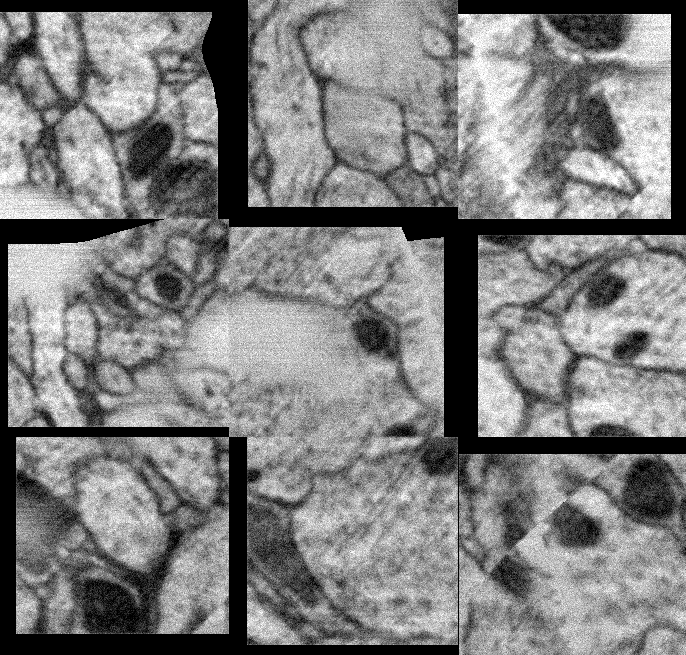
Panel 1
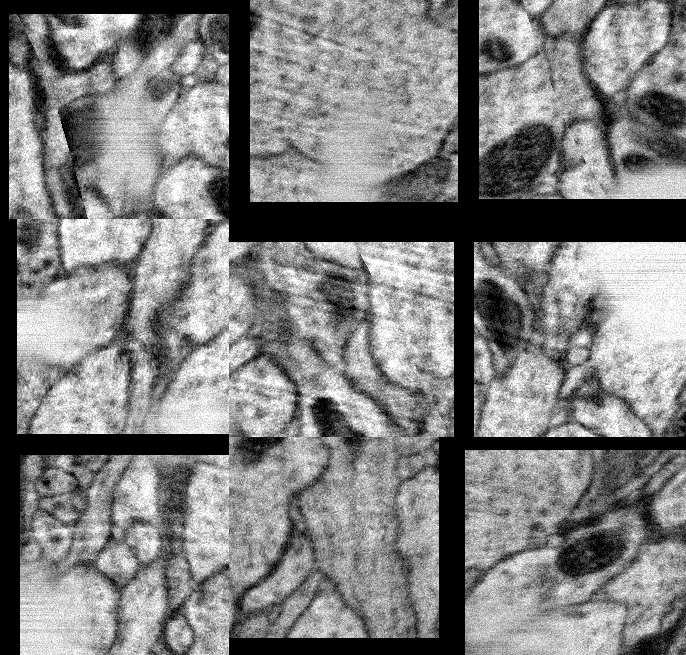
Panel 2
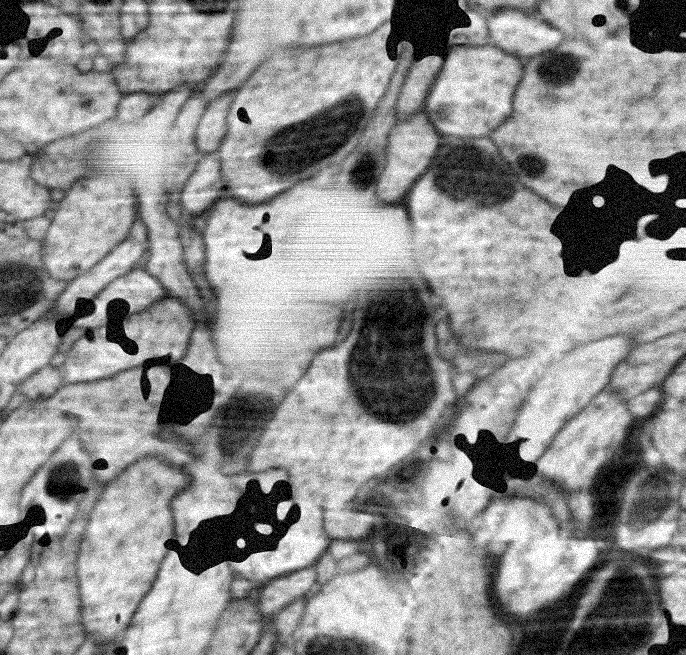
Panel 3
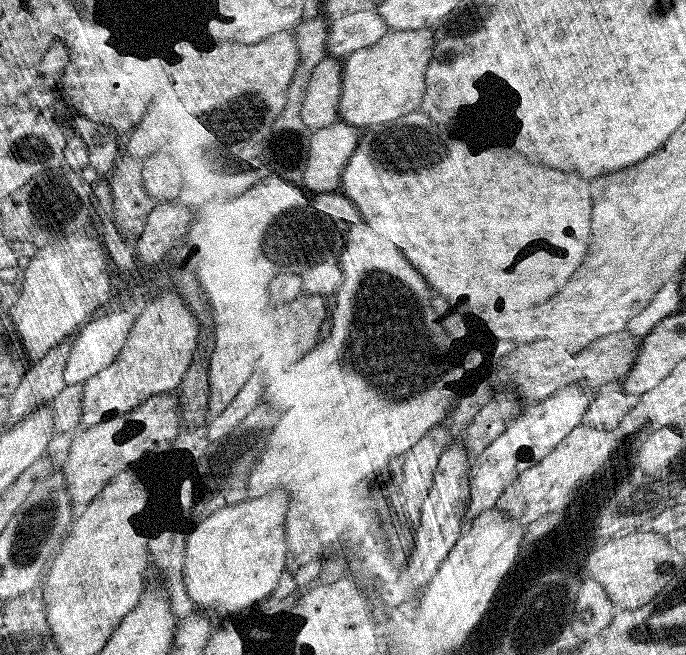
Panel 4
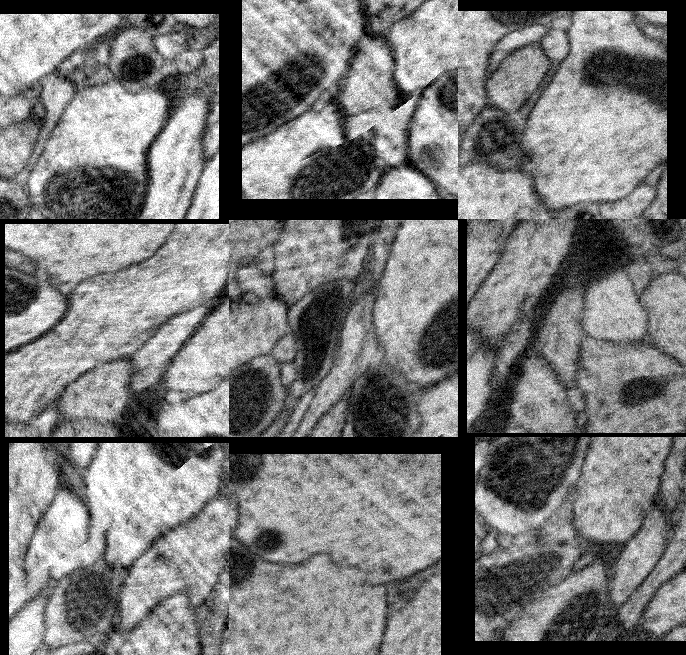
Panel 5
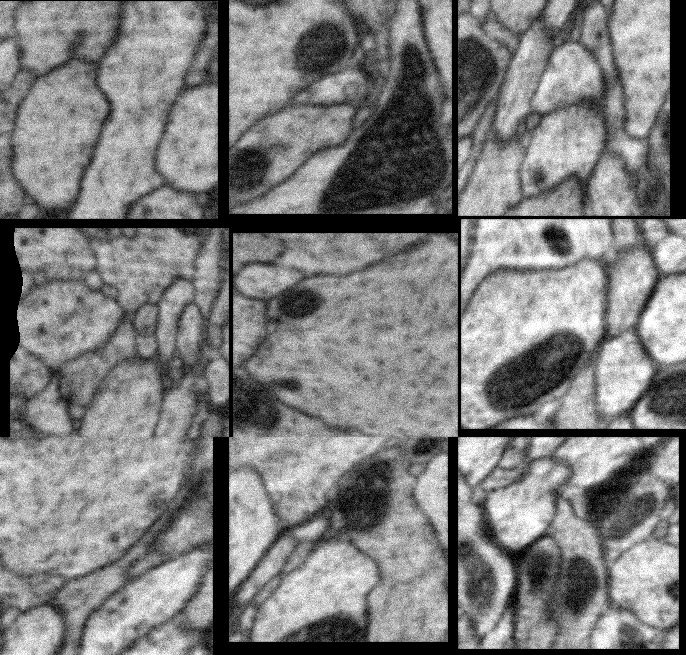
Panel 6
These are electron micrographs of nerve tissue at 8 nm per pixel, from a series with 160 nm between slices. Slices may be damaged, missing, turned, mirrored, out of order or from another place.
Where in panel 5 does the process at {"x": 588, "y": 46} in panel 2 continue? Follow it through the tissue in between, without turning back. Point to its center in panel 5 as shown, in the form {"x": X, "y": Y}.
{"x": 439, "y": 43}

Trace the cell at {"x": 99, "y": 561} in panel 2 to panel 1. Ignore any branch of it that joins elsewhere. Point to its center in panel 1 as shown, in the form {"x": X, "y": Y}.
{"x": 110, "y": 376}

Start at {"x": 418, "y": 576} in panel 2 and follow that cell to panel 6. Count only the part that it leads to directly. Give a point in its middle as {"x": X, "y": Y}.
{"x": 484, "y": 574}

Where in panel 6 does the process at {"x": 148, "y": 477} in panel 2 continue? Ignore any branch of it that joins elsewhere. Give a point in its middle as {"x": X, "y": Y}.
{"x": 182, "y": 293}

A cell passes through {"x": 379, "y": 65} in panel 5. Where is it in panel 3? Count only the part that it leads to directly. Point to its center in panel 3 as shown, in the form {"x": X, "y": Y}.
{"x": 425, "y": 69}

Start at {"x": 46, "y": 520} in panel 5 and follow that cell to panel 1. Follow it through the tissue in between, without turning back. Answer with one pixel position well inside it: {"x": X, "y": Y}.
{"x": 285, "y": 97}

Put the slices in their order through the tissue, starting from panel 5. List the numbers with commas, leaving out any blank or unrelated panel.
5, 4, 3, 6, 1, 2

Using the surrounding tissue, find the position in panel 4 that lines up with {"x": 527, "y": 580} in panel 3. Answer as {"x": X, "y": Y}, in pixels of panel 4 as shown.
{"x": 467, "y": 575}

